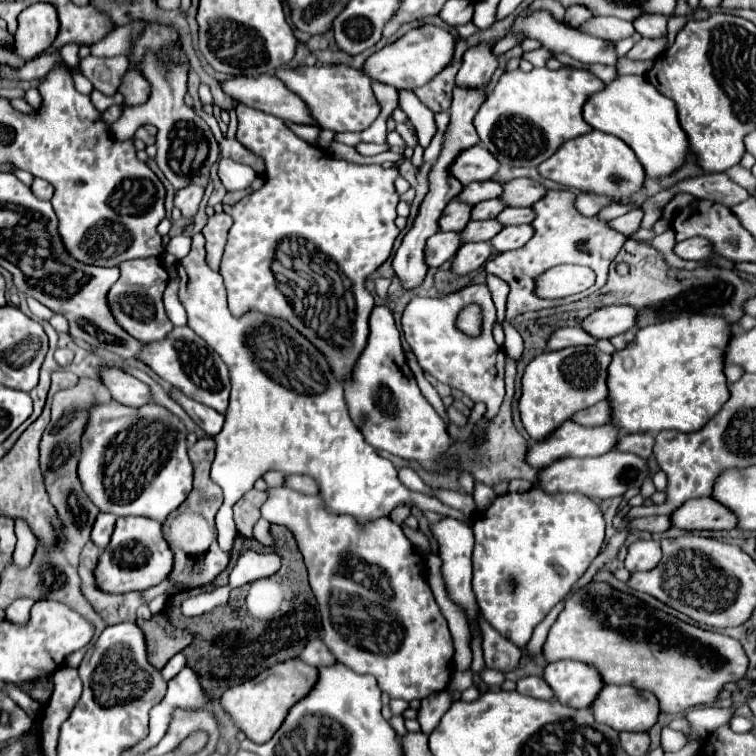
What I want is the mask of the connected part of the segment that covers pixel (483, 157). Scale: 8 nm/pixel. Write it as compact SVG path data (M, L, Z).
M473 146L463 150L453 166L449 168L451 176L455 176L463 186L475 182L475 180L491 180L493 174L497 172L499 164L497 160L489 154L489 150L481 146Z

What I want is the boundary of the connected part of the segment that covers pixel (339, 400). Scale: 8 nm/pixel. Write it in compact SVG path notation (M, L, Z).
M201 232L191 236L191 252L177 262L177 274L181 278L179 298L187 310L187 324L223 358L229 366L231 376L231 398L225 412L225 426L221 434L215 436L217 454L211 468L211 478L221 486L225 502L217 512L217 532L219 548L231 556L233 542L237 538L237 528L233 522L233 504L253 488L253 482L259 480L267 470L281 470L285 474L307 474L313 476L321 488L321 496L333 514L353 514L359 522L377 520L389 516L397 504L417 504L424 511L441 512L462 522L472 524L473 516L442 504L437 498L407 490L397 478L395 466L381 458L373 446L363 440L363 434L349 418L343 384L329 370L325 356L289 322L283 318L273 318L261 312L247 312L235 318L227 308L227 292L223 286L223 276L213 272L205 262L205 238Z

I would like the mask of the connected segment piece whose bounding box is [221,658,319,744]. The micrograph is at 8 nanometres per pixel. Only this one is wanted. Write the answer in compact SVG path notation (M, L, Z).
M301 658L285 660L273 668L267 670L267 676L259 676L255 680L247 680L239 686L229 688L221 696L221 708L231 714L235 724L241 728L241 732L247 734L249 740L257 744L269 742L269 738L279 730L289 710L309 694L309 688L317 684L319 670L301 662Z

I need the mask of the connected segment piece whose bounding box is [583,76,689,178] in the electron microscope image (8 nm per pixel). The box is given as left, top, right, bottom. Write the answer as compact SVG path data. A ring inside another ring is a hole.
M617 76L613 82L605 84L603 90L591 96L591 102L585 102L583 120L591 128L613 134L631 146L645 174L653 178L671 174L689 154L689 142L679 126L675 102L657 92L643 76Z

